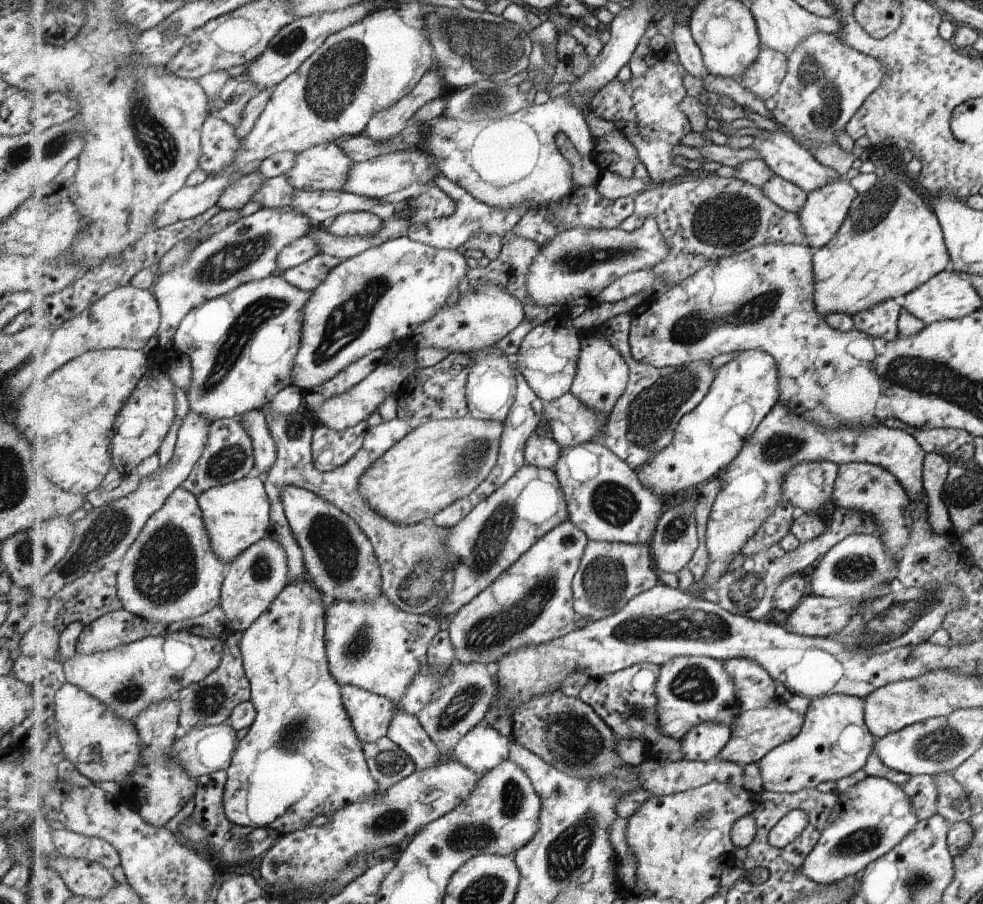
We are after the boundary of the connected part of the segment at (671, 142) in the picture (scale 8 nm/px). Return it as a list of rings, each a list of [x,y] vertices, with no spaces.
[[[665,58],[657,59],[641,77],[628,81],[612,80],[603,88],[589,108],[600,118],[610,120],[637,148],[640,160],[646,164],[654,184],[675,181],[684,174],[684,167],[673,164],[673,147],[681,144],[681,139],[691,132],[689,118],[679,104],[687,96],[683,86],[683,76],[688,72],[684,66]]]

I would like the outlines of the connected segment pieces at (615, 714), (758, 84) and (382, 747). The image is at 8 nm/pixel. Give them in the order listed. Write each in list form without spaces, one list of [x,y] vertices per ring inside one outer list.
[[[643,663],[608,674],[605,677],[592,678],[578,697],[589,703],[621,738],[643,740],[647,760],[681,761],[685,759],[685,754],[681,752],[679,742],[661,734],[659,724],[657,724],[656,686],[660,670],[660,666]]]
[[[762,48],[757,62],[745,72],[745,76],[738,83],[762,102],[769,98],[775,100],[781,84],[788,76],[788,66],[787,54],[773,48]]]
[[[389,737],[364,743],[364,753],[381,793],[387,792],[391,786],[395,786],[417,770],[409,753]]]

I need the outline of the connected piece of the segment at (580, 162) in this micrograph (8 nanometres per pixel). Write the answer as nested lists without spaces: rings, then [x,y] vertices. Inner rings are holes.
[[[560,132],[556,136],[557,146],[559,150],[568,158],[573,166],[573,180],[579,187],[589,187],[596,185],[602,172],[599,170],[597,163],[592,155],[583,156],[573,141],[567,134]]]

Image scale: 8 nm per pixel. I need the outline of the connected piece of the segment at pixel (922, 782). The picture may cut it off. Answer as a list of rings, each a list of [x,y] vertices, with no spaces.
[[[911,775],[900,787],[907,794],[909,802],[912,802],[913,812],[918,819],[935,815],[937,794],[935,794],[935,782],[932,776]]]

